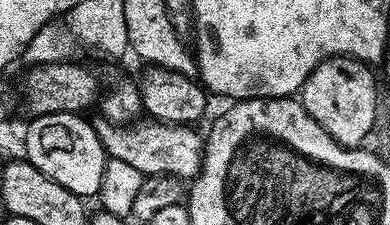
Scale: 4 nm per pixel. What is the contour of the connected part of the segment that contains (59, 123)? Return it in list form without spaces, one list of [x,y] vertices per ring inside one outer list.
[[[59,112],[35,117],[24,136],[23,155],[42,174],[81,198],[95,197],[103,180],[106,153],[95,127],[75,112]]]

